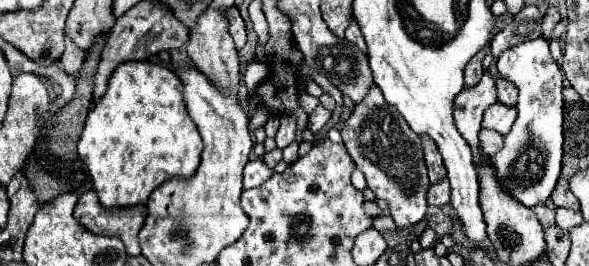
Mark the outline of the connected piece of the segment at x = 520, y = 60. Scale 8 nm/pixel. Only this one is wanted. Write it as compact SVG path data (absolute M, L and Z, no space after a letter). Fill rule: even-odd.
M543 38L527 40L519 46L513 46L501 54L497 60L497 70L501 78L513 82L519 90L517 100L517 120L511 128L511 134L503 136L503 146L493 156L489 156L489 164L495 168L495 176L503 182L503 190L509 196L519 200L523 206L533 208L537 204L545 204L551 196L559 172L561 172L561 158L563 158L563 72L559 70L557 62L549 54L549 44ZM529 142L541 152L543 156L543 176L533 184L517 184L513 178L513 162L527 150Z

